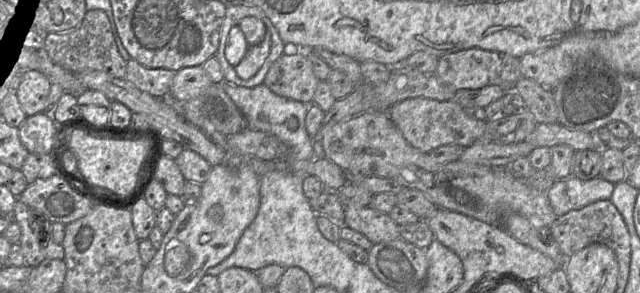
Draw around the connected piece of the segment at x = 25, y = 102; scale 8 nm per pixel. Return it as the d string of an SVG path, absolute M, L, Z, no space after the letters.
M39 71L22 72L17 101L27 117L46 111L50 88L51 82Z

